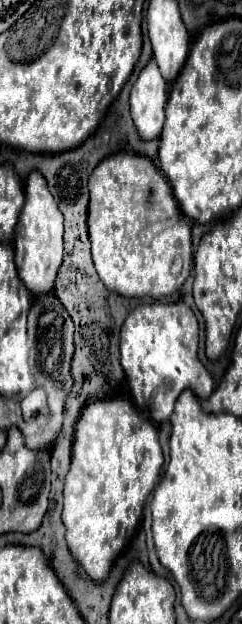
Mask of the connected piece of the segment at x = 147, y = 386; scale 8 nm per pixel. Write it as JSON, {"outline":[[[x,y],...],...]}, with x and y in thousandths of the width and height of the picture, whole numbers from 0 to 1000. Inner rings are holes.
{"outline":[[[756,484],[583,487],[517,510],[500,522],[500,587],[525,599],[533,628],[574,654],[607,654],[640,676],[682,676],[715,647],[756,625],[789,625],[814,638],[864,638],[888,612],[864,593],[814,574],[822,519],[781,490]],[[715,606],[715,625],[674,625],[674,609]]]}

